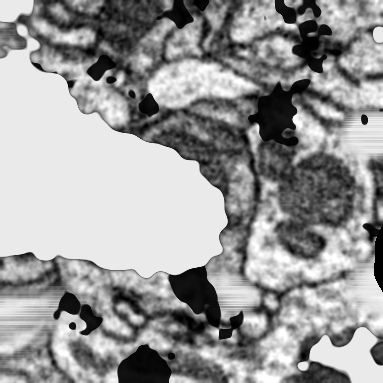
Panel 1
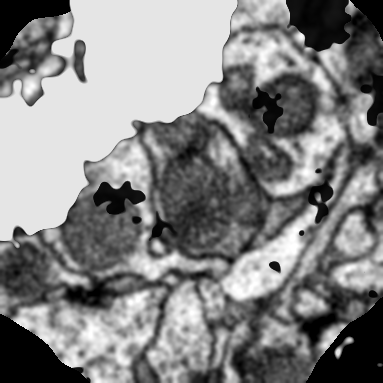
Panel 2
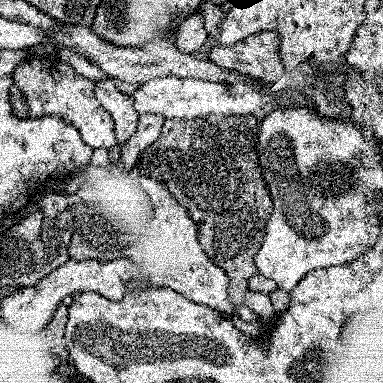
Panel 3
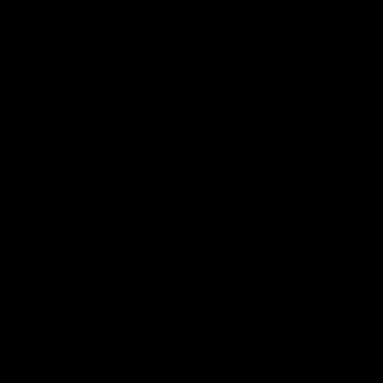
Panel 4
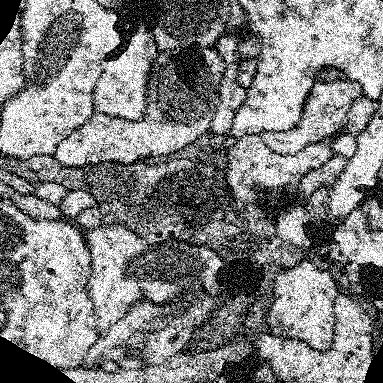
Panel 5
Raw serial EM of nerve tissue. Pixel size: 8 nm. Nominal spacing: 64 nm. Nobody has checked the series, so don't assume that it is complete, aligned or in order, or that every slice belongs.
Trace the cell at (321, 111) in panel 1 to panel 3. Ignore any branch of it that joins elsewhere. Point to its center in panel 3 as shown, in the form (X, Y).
(177, 98)

